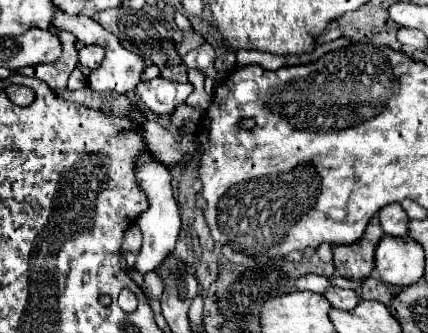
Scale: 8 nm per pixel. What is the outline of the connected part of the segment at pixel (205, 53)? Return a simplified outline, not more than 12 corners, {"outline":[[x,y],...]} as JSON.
{"outline":[[208,44],[188,52],[182,60],[188,68],[216,80],[214,50]]}

